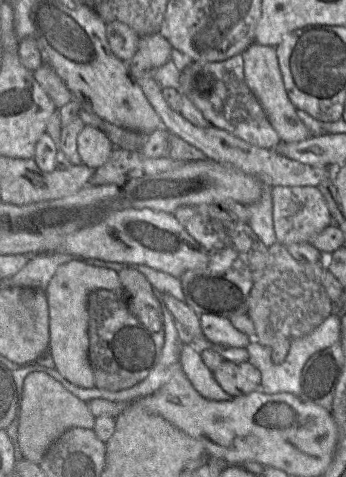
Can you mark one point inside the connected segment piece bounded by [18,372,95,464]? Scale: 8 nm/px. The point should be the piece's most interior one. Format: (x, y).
(47, 410)

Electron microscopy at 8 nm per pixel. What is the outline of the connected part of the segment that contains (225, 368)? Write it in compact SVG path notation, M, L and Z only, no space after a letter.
M224 360L213 371L213 374L221 388L234 397L260 390L261 373L249 361L232 362Z

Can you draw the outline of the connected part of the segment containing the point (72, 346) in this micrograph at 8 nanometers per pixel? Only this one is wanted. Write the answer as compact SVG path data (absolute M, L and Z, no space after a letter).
M75 260L60 265L44 290L49 310L48 350L55 369L70 383L82 388L95 386L89 361L88 296L99 289L121 290L118 272Z

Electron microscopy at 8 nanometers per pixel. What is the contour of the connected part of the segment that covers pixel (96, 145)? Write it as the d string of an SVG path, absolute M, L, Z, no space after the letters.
M85 125L77 137L77 150L82 164L96 170L110 157L114 145L107 135L96 127Z

